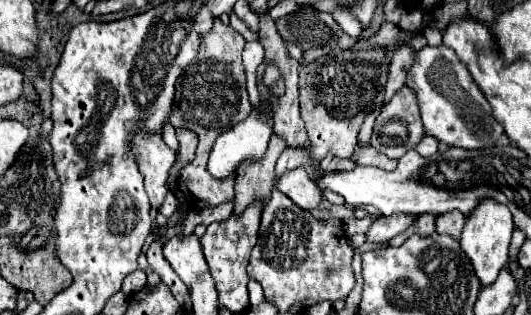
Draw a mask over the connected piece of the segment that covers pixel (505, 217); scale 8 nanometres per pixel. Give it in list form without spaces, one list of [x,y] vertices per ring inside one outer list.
[[[479,200],[479,204],[475,206],[475,212],[467,216],[465,228],[461,234],[461,248],[467,254],[467,258],[471,260],[475,274],[483,286],[495,282],[499,270],[507,264],[507,252],[511,244],[513,226],[515,224],[511,224],[511,212],[507,212],[503,204],[495,204],[493,200]]]

